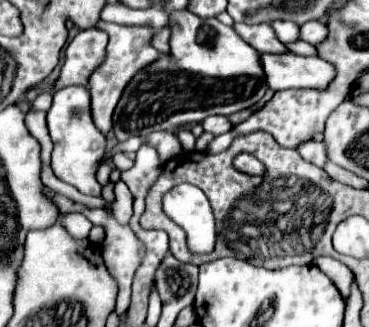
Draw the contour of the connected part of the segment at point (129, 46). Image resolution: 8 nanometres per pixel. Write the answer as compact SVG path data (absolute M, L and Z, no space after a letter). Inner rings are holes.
M98 20L96 28L104 30L110 36L110 52L108 52L106 62L90 78L92 116L94 116L94 122L100 128L100 132L108 134L108 130L112 128L112 112L118 104L118 98L122 96L122 90L128 86L128 82L134 78L134 74L144 70L150 62L156 62L160 58L160 52L150 46L150 40L156 32L152 28L146 28L146 26L120 26L120 24L112 24L104 22L104 20Z

